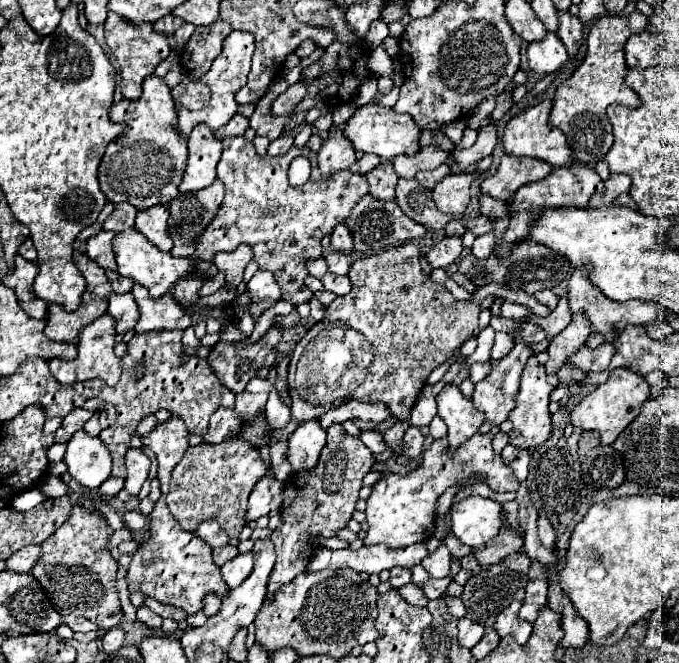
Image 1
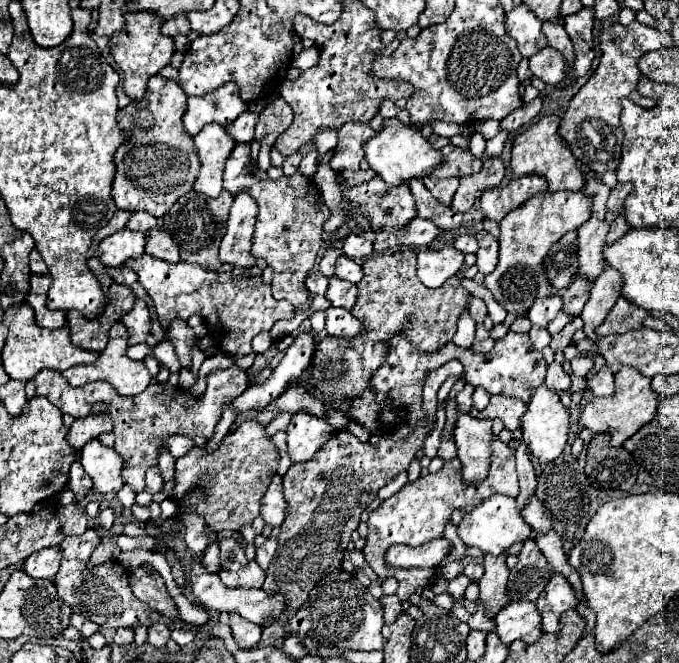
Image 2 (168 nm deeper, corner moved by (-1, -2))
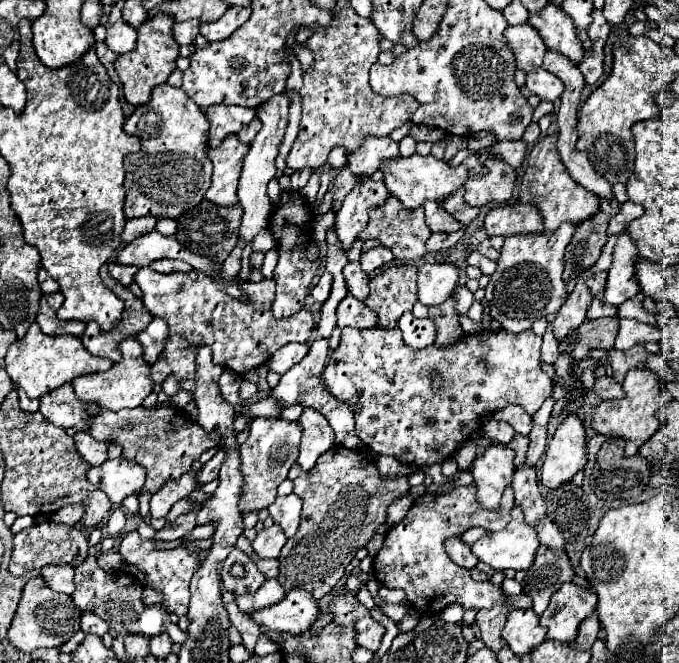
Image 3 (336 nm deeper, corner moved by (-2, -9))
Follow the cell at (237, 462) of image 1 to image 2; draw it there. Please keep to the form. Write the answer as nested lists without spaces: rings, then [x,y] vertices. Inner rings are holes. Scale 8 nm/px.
[[[247,420],[233,434],[225,436],[219,450],[203,454],[203,448],[195,446],[187,456],[177,460],[177,484],[173,488],[179,490],[177,504],[185,504],[189,510],[199,512],[215,532],[237,532],[259,516],[261,498],[275,476],[277,464],[279,450],[267,436],[265,426],[257,420]]]

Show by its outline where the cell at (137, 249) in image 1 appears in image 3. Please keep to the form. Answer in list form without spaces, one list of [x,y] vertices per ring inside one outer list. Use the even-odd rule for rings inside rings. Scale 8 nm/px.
[[[150,267],[138,269],[134,281],[142,289],[142,301],[146,309],[168,323],[170,335],[164,345],[164,357],[160,357],[150,371],[154,383],[162,383],[170,373],[176,379],[194,379],[194,357],[196,353],[188,353],[194,345],[210,345],[214,363],[228,365],[228,369],[236,375],[242,375],[246,369],[258,367],[266,363],[276,349],[286,343],[306,343],[314,329],[312,315],[302,309],[294,317],[276,319],[272,315],[274,301],[274,279],[262,279],[260,283],[246,281],[242,283],[244,295],[248,301],[236,301],[224,293],[226,281],[212,281],[212,277],[204,277],[204,273],[192,269],[190,273],[156,273]]]

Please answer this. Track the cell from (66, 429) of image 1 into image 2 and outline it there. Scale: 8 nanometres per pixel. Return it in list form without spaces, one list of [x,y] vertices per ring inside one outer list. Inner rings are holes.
[[[95,414],[95,416],[87,416],[87,418],[79,418],[73,422],[73,426],[69,428],[69,434],[67,434],[67,442],[81,450],[89,440],[105,434],[111,430],[111,420],[107,420],[105,416],[101,414]]]

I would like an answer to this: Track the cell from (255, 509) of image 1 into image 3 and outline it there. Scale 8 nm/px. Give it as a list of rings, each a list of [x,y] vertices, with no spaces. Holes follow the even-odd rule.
[[[294,493],[276,497],[276,501],[268,507],[270,517],[274,519],[276,525],[282,527],[286,537],[292,537],[296,533],[298,523],[300,523],[300,509],[302,509],[302,501]]]

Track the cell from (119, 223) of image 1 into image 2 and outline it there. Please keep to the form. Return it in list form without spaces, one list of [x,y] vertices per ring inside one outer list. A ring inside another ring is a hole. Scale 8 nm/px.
[[[133,212],[133,216],[131,216],[131,220],[129,220],[129,224],[127,224],[127,228],[131,228],[131,230],[153,230],[153,228],[159,228],[159,226],[165,226],[165,220],[163,218],[155,218],[155,216],[151,216],[151,214],[147,214],[147,212]]]

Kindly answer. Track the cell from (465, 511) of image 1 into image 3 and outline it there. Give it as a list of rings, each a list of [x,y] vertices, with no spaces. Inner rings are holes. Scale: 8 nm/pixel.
[[[512,507],[512,519],[502,531],[490,531],[472,545],[472,553],[496,571],[528,569],[538,549],[534,527],[524,523],[520,507]]]

